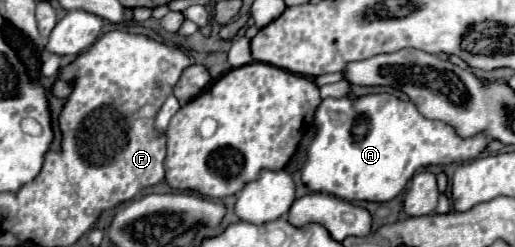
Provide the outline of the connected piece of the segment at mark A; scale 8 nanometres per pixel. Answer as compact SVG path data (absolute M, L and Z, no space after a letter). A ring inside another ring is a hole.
M381 93L381 95L365 95L365 97L357 97L355 101L351 99L323 99L321 105L317 107L315 111L315 125L317 125L317 135L309 147L309 155L307 155L307 163L303 167L303 183L309 191L315 191L315 193L329 193L329 195L335 195L339 199L345 199L345 201L377 201L377 203L383 203L383 201L391 201L395 199L407 185L407 181L415 175L415 171L423 169L423 167L429 167L429 165L447 165L447 163L463 163L463 161L471 161L475 157L479 157L487 145L491 143L489 137L485 135L473 135L469 139L463 139L457 135L455 127L449 127L447 123L441 123L441 121L433 121L433 119L425 119L417 107L411 103L411 101L401 101L393 95L387 95L387 93Z

